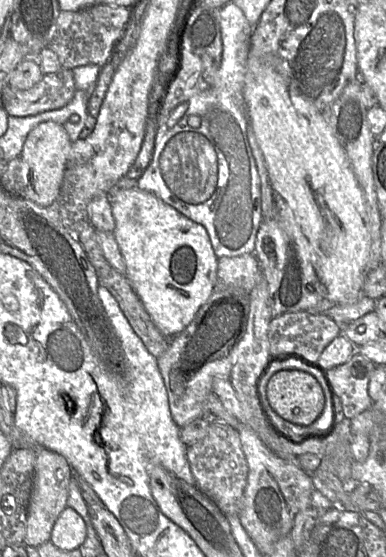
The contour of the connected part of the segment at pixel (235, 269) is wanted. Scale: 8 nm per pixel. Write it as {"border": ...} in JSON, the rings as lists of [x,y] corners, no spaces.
{"border":[[[253,254],[218,258],[217,283],[251,293],[259,279],[259,263]]]}

